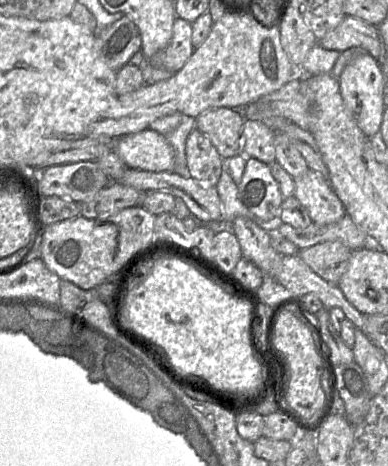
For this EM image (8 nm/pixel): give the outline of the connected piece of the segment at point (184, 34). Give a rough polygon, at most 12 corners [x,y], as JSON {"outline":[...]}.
{"outline":[[176,16],[169,44],[151,58],[176,73],[193,51],[192,23]]}

